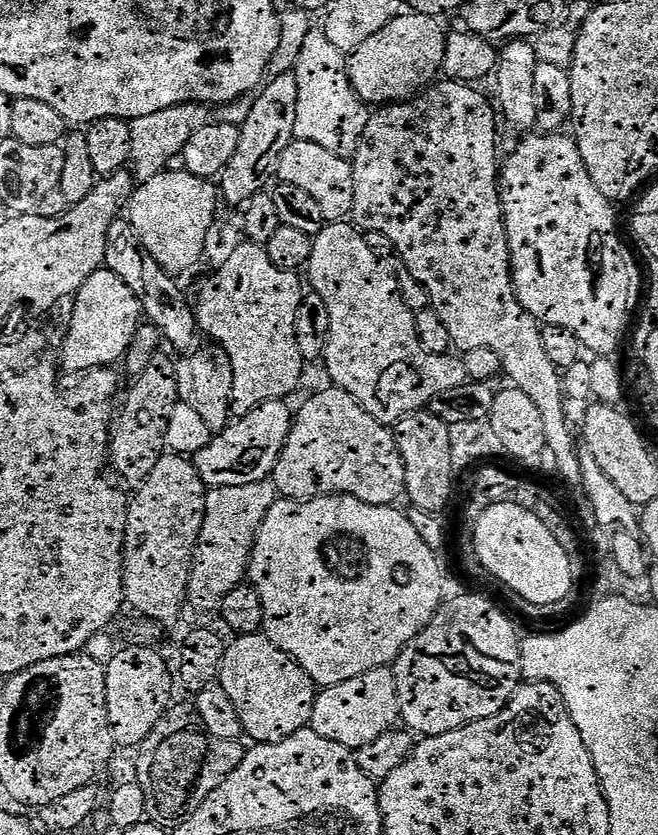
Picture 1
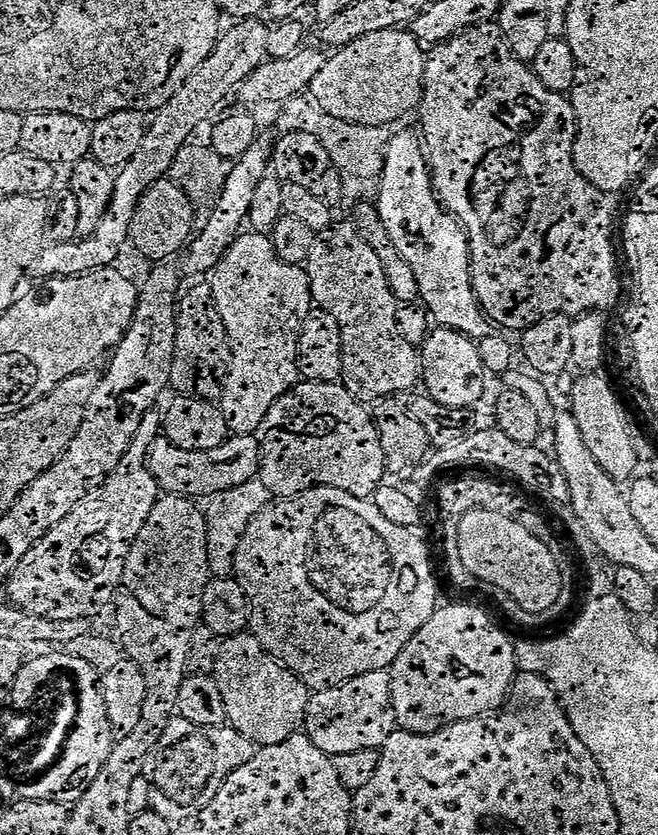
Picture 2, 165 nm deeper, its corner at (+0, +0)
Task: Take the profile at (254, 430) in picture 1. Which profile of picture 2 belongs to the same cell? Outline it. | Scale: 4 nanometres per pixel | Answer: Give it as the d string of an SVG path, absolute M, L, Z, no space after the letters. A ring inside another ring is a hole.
M229 435L220 446L212 450L182 450L174 442L159 438L150 446L148 464L150 473L160 483L161 489L169 496L186 496L197 498L211 498L214 494L222 494L222 490L230 490L234 486L242 486L242 482L257 479L260 470L260 453L262 444L256 436Z

